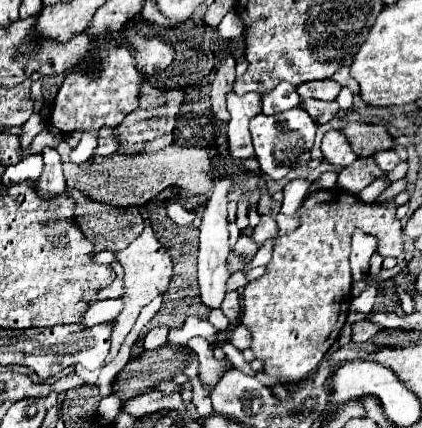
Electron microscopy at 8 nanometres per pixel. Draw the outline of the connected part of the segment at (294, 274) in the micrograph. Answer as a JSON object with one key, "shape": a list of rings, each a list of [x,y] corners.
{"shape":[[[320,189],[302,201],[296,211],[296,217],[300,219],[298,229],[276,237],[272,259],[266,265],[266,273],[244,287],[244,315],[240,319],[252,333],[252,353],[264,361],[262,373],[284,385],[294,385],[302,377],[308,377],[308,373],[318,367],[330,345],[338,339],[340,329],[346,323],[352,285],[348,267],[348,245],[354,229],[362,229],[364,233],[374,235],[378,240],[377,252],[382,257],[398,257],[402,253],[402,223],[396,217],[394,199],[384,203],[364,203],[344,189]]]}

